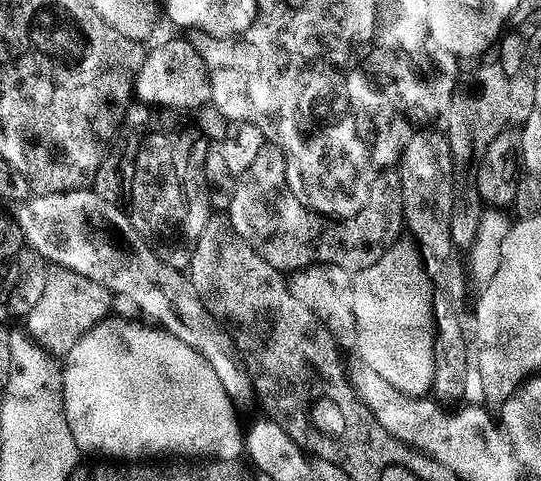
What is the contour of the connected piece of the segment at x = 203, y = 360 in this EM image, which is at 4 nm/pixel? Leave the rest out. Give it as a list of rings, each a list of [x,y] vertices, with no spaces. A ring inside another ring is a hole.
[[[116,315],[101,321],[91,331],[87,331],[71,347],[71,351],[63,358],[61,369],[61,394],[63,395],[63,407],[67,427],[71,431],[73,441],[78,450],[85,453],[102,453],[105,459],[149,459],[152,453],[201,453],[205,459],[234,459],[243,453],[243,429],[237,426],[237,419],[233,415],[233,409],[229,403],[230,391],[226,388],[226,382],[221,381],[220,375],[213,370],[209,358],[204,352],[192,349],[189,341],[181,341],[175,335],[167,333],[164,329],[154,327],[149,323],[137,321],[124,321]]]

